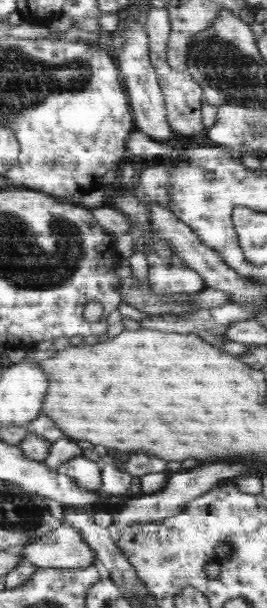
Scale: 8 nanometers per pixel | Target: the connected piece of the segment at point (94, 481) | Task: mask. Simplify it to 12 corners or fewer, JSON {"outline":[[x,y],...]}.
{"outline":[[84,455],[57,472],[88,492],[102,489],[101,464]]}

